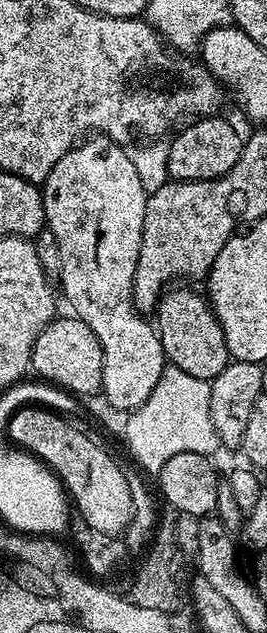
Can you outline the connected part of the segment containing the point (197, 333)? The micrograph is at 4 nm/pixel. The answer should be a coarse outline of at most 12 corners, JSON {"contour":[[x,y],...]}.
{"contour":[[166,290],[155,312],[165,358],[211,381],[231,361],[202,292]]}

